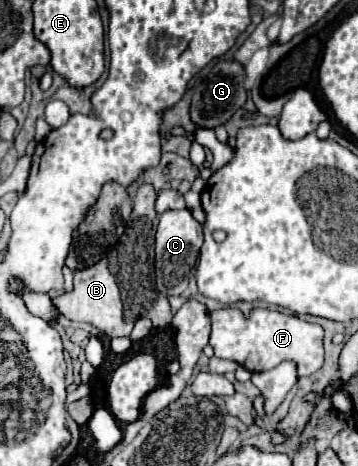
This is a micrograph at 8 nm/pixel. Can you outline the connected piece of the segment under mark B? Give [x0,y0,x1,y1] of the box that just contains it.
[53,257,123,337]

